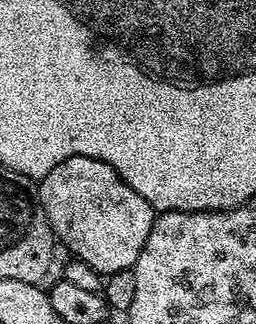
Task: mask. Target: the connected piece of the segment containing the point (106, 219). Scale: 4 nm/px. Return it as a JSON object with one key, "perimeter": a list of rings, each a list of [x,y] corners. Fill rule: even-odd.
{"perimeter":[[[71,157],[58,163],[50,175],[39,178],[38,196],[55,240],[59,244],[61,241],[75,260],[94,267],[101,275],[135,266],[138,255],[142,255],[142,247],[146,247],[146,235],[150,235],[150,227],[158,216],[150,203],[146,203],[146,199],[142,199],[142,195],[138,195],[138,191],[125,183],[109,165],[89,157]]]}

